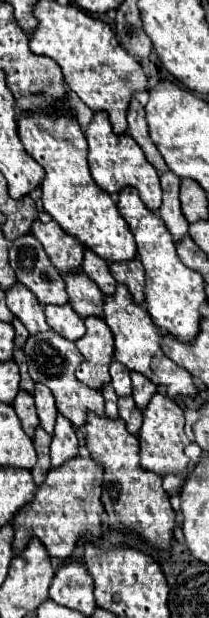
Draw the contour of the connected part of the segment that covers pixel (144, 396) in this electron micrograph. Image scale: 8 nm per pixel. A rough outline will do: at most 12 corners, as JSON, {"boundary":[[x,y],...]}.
{"boundary":[[131,373],[133,399],[143,411],[157,387],[141,373]]}

